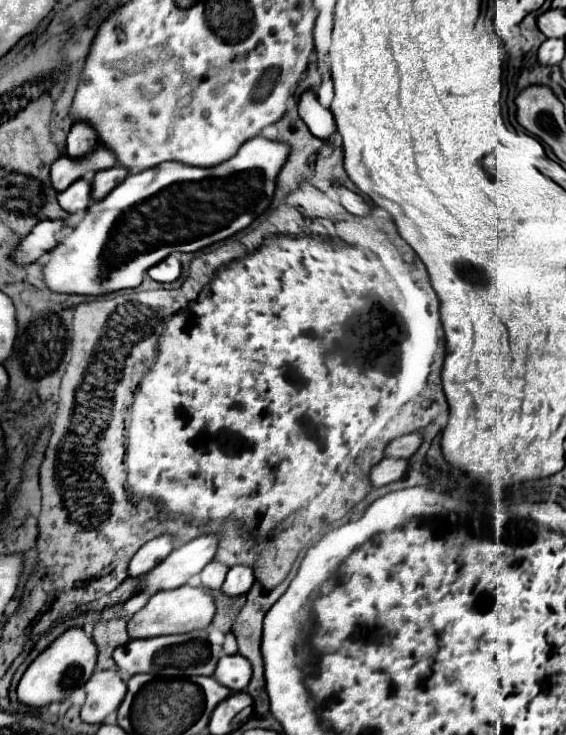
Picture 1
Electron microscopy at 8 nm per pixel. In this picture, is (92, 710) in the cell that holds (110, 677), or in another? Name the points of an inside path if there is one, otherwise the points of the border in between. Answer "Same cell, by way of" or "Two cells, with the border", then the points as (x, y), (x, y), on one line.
Same cell, by way of (107, 697)

